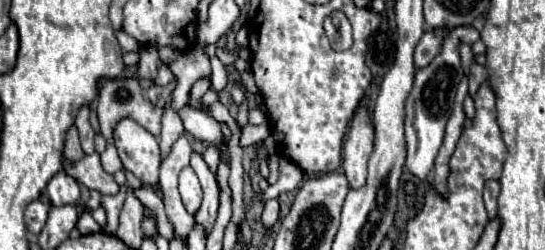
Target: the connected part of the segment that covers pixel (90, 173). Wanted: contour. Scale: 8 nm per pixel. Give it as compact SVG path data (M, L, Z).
M99 153L85 155L77 163L63 161L63 165L65 165L65 173L71 173L79 183L83 183L89 189L95 189L99 193L111 193L111 195L119 191L119 185L113 181L113 177L103 171Z

